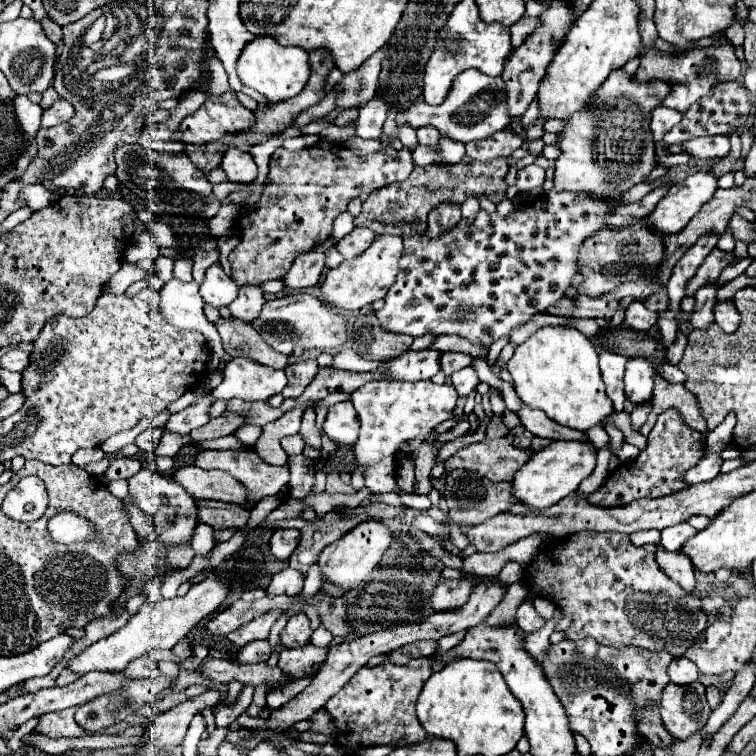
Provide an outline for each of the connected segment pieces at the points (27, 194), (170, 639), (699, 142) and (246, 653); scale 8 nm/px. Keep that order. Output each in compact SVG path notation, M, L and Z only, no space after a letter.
M28 185L28 187L22 191L20 197L26 199L26 201L28 201L28 207L32 207L34 211L38 211L38 209L48 207L48 205L54 203L54 201L52 201L54 195L52 195L50 191L44 191L44 187L40 187L40 185Z
M212 573L206 579L202 579L200 583L194 583L190 587L190 591L182 597L162 599L156 603L146 601L140 607L140 611L122 629L118 629L110 637L100 639L98 643L84 649L78 657L74 657L68 663L68 669L82 673L82 675L88 671L122 671L136 657L142 657L142 655L158 651L158 649L172 649L194 627L198 627L198 623L202 619L206 619L208 615L218 611L218 607L226 601L228 591L230 591L230 581L218 573Z
M726 135L692 139L684 143L684 147L696 159L716 159L716 157L726 157L730 153L730 139Z
M252 641L234 657L238 663L260 663L268 661L272 653L272 645L268 641Z

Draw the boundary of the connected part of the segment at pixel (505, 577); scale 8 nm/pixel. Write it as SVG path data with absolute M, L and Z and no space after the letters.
M508 562L497 576L497 578L488 579L488 581L500 581L505 585L511 585L522 579L523 568L516 562Z

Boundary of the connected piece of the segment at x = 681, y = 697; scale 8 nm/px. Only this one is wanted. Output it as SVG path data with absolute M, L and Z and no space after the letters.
M700 681L684 687L676 683L668 683L668 687L664 687L660 717L674 739L682 741L704 729L708 715L712 713L704 689L706 687Z

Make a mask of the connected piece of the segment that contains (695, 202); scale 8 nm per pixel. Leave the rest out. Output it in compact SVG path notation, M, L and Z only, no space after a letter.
M698 171L688 175L682 183L674 185L656 209L646 217L646 223L656 233L678 233L700 211L700 207L712 199L716 191L716 177L712 173Z

